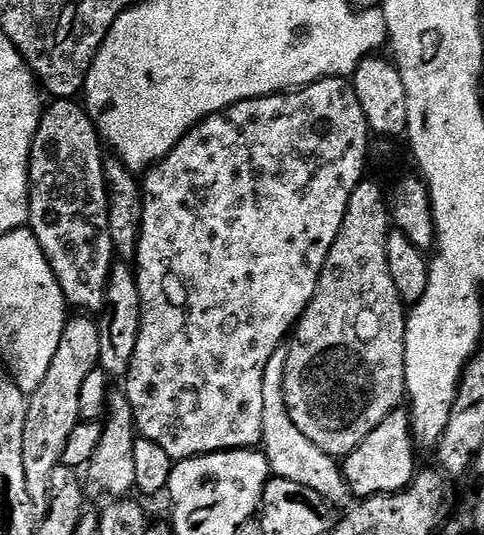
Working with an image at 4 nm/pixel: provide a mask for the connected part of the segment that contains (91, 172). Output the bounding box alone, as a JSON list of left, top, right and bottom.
[27,99,117,314]

